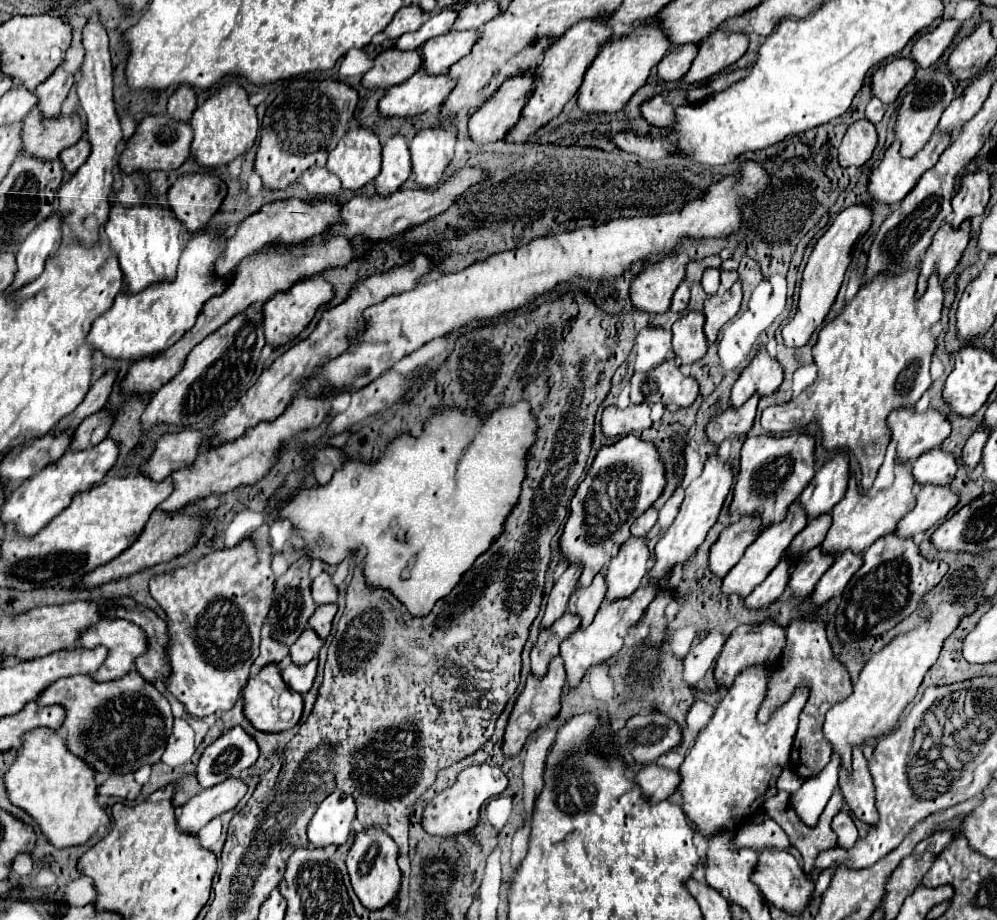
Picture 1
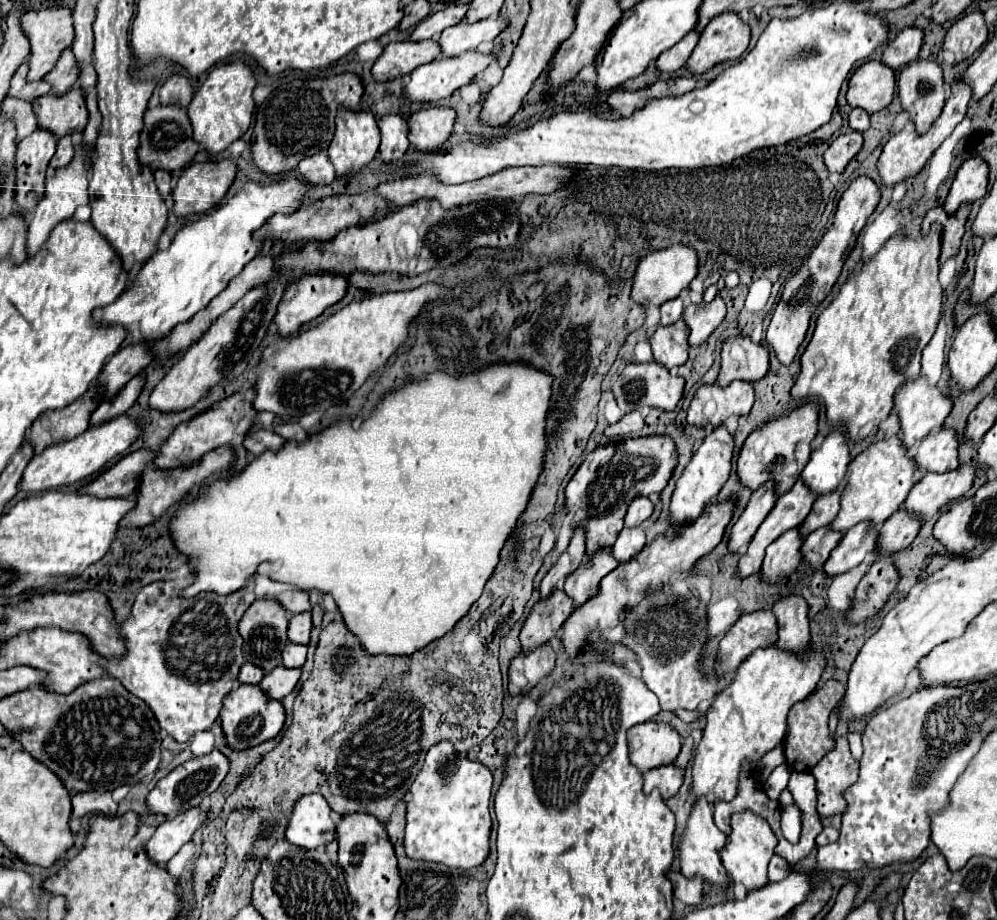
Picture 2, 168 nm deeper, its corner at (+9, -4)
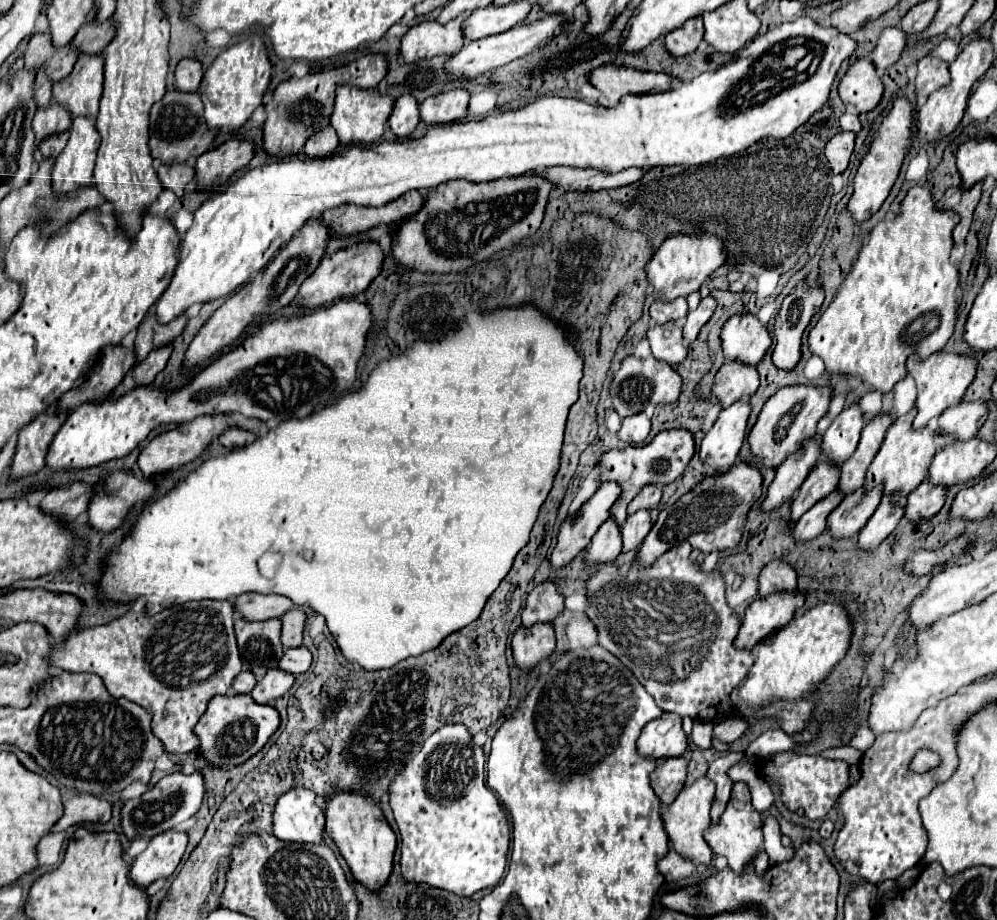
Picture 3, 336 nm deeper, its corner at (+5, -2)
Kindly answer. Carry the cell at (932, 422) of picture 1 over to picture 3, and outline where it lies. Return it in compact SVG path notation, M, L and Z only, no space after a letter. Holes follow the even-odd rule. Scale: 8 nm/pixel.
M933 352L927 358L911 356L907 360L907 370L909 374L915 378L917 382L917 416L913 420L915 428L923 428L927 426L933 418L941 416L949 406L961 402L967 386L973 382L975 372L977 372L977 360L967 356L967 354L955 354L955 352Z

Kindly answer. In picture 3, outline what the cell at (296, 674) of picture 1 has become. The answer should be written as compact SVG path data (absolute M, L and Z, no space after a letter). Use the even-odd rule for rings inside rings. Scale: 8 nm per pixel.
M277 668L275 670L269 670L257 684L255 688L251 690L251 698L257 702L257 704L271 704L273 700L281 698L285 692L291 690L293 686L293 676L287 676L287 672L279 672Z

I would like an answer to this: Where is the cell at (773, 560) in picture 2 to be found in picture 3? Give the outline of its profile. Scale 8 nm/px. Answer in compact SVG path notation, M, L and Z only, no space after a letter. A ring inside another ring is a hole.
M831 492L831 496L825 496L823 500L819 500L819 504L811 506L795 524L795 538L799 540L811 540L815 536L819 536L825 528L827 528L827 516L831 514L831 510L835 510L841 500L843 500L843 492Z

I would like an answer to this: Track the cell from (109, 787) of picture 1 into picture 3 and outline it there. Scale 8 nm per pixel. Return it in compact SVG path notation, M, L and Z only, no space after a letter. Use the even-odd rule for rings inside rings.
M77 794L63 802L63 816L55 822L51 832L65 832L71 826L89 826L89 824L105 824L111 818L111 804L97 796Z

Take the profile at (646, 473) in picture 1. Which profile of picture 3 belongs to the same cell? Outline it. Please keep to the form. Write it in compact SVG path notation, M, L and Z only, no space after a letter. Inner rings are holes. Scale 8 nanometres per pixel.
M665 430L659 432L653 442L649 442L647 446L627 446L625 450L611 450L603 456L601 464L605 466L605 474L601 476L601 482L605 480L615 480L621 484L623 492L619 496L619 500L615 502L615 506L611 508L611 514L615 516L615 520L619 524L625 522L627 518L627 504L629 500L647 484L669 484L673 480L677 480L683 470L687 468L691 456L695 452L695 442L693 442L693 434L689 430Z

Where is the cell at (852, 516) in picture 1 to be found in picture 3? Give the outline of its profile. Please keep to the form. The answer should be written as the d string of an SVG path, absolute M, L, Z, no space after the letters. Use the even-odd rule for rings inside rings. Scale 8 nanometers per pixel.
M917 408L909 410L905 416L899 416L895 420L895 424L887 430L881 450L877 452L877 456L873 458L873 462L867 470L865 488L873 488L875 484L883 484L885 494L893 494L895 500L899 500L899 498L907 496L909 492L913 492L927 478L927 468L929 468L935 452L943 444L947 444L947 436L941 436L941 432L937 428L929 428L929 426L915 430L913 428L915 414L917 414Z

